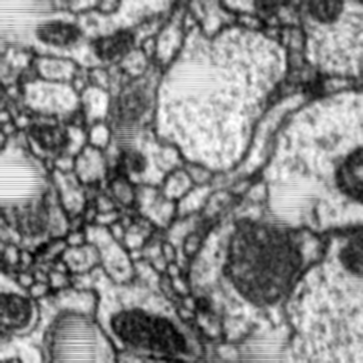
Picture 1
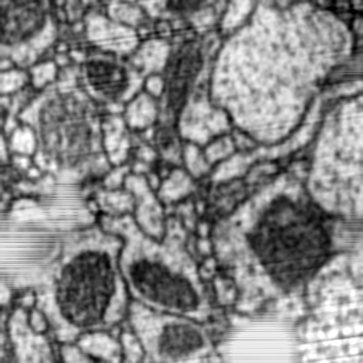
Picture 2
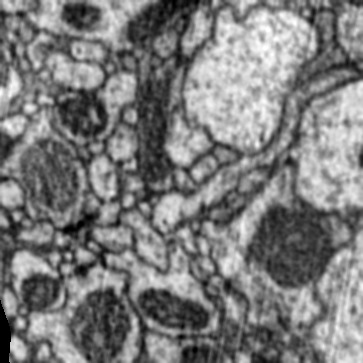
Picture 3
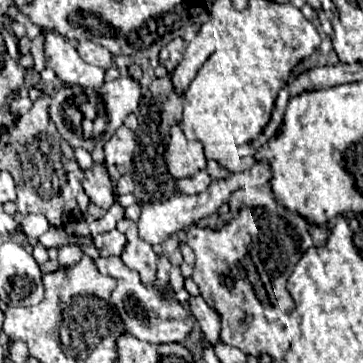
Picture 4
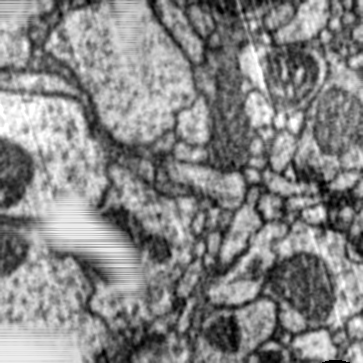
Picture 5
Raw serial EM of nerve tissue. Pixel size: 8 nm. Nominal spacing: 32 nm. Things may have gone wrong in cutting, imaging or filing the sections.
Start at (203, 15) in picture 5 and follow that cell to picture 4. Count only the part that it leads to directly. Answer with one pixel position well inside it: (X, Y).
(175, 51)

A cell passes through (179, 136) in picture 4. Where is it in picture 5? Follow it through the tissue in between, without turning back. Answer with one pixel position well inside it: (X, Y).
(194, 125)

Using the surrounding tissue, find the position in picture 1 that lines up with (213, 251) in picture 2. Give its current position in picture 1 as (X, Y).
(187, 289)

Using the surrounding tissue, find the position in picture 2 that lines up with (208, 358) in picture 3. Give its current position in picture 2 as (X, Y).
(186, 338)

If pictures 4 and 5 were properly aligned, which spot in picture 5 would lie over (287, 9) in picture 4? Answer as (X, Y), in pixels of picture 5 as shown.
(74, 11)

